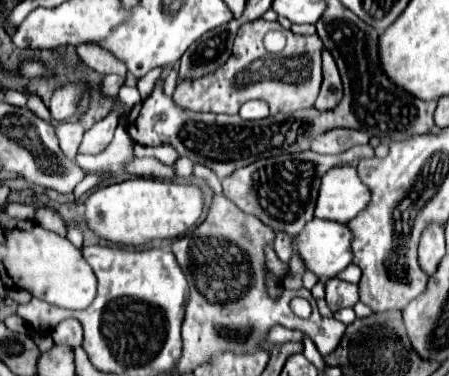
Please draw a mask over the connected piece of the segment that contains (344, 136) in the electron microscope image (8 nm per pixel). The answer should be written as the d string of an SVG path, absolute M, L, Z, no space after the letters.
M333 128L331 132L323 132L323 136L317 136L311 140L311 150L319 154L339 154L349 150L357 144L367 144L371 136L367 132L351 130L351 128Z

